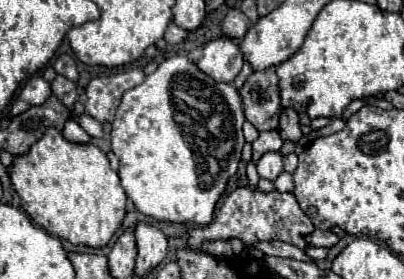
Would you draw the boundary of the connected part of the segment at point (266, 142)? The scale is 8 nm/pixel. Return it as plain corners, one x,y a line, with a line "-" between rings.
264,131
260,133
260,137
252,143
252,159
258,161
266,151
280,151
282,149
282,137
276,133
276,131

